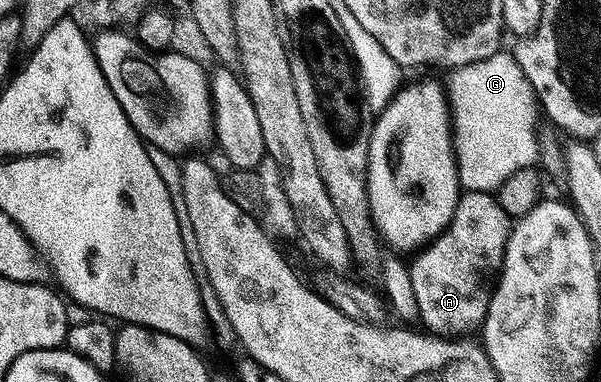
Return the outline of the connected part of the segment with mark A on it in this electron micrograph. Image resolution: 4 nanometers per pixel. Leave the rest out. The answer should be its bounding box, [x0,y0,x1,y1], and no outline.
[408,190,511,336]

